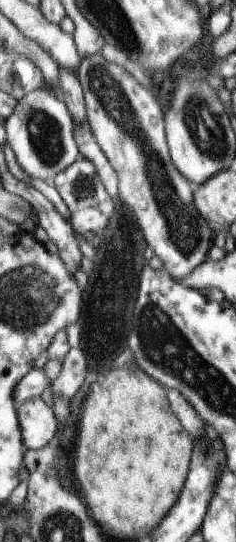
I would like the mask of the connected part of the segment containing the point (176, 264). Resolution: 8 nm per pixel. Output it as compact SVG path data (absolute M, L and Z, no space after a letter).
M85 51L78 75L84 89L88 123L120 176L121 200L131 207L148 247L160 258L163 267L173 278L187 279L189 273L208 259L209 249L215 244L215 233L195 205L193 184L173 163L166 134L166 113L163 113L161 103L153 90L142 86L121 65L103 59L100 53Z

